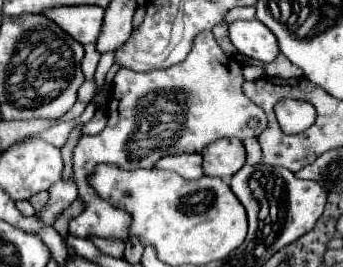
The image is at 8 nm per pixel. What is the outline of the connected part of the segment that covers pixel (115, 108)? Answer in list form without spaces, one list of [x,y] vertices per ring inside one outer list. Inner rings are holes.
[[[200,33],[194,39],[194,47],[188,53],[186,61],[168,67],[168,69],[152,69],[152,71],[130,71],[130,69],[120,69],[114,77],[112,83],[112,99],[108,107],[108,123],[104,131],[92,137],[82,137],[78,145],[74,147],[74,173],[72,179],[76,179],[78,187],[78,199],[84,201],[84,211],[76,217],[70,219],[68,231],[70,235],[76,237],[88,237],[88,235],[98,235],[104,239],[122,239],[126,241],[128,237],[128,223],[130,217],[122,209],[114,209],[108,201],[100,199],[88,185],[88,175],[94,171],[98,163],[114,163],[120,165],[122,169],[136,169],[136,167],[154,167],[154,163],[172,153],[200,153],[208,143],[218,141],[218,139],[248,139],[248,137],[258,137],[264,127],[266,127],[266,115],[264,111],[254,105],[244,93],[242,93],[242,67],[236,59],[224,55],[224,51],[218,47],[214,35]],[[256,117],[260,123],[256,129],[248,127],[248,119]]]

